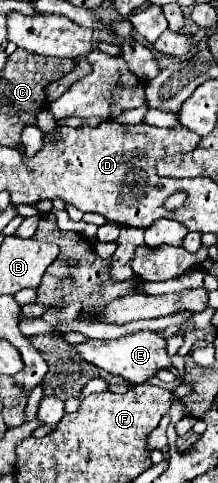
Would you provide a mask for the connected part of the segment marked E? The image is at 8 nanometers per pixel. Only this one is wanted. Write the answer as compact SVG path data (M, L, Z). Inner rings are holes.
M137 332L113 340L85 340L73 344L73 350L77 350L85 362L135 384L143 384L149 376L157 374L161 368L171 368L171 358L167 356L165 350L165 340L159 338L155 332Z

